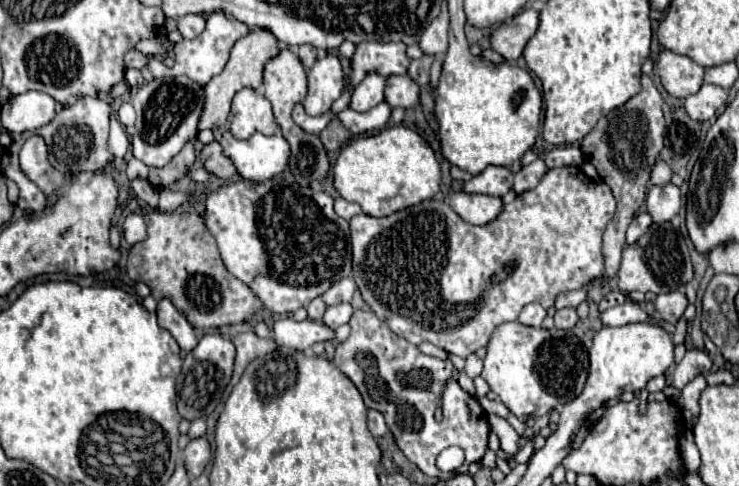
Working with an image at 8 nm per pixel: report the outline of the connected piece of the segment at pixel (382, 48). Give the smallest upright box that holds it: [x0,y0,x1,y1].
[348,42,410,88]

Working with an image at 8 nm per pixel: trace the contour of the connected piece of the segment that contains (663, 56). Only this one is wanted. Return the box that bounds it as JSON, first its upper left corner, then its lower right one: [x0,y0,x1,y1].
[656,50,704,98]

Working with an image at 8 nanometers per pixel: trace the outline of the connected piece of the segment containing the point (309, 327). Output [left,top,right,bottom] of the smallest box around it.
[274,316,336,352]

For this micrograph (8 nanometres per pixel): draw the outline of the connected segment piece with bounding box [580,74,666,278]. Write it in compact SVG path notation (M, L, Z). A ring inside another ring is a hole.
M642 74L642 92L630 98L624 106L612 110L608 116L600 118L596 128L582 140L582 154L584 160L590 162L600 178L612 188L614 198L618 202L616 214L606 226L604 240L602 240L602 254L604 254L604 272L608 278L614 278L620 268L620 254L626 246L624 234L630 220L636 216L640 206L646 200L646 184L650 178L650 170L660 156L664 146L664 116L662 116L662 96L650 76Z

